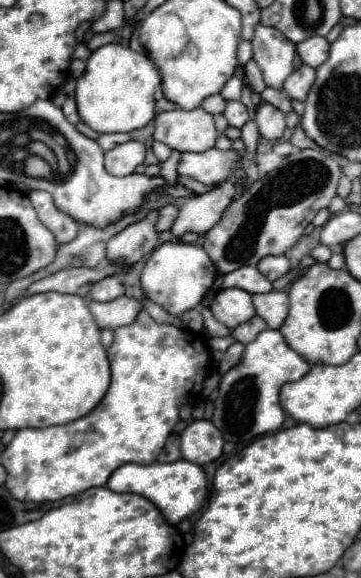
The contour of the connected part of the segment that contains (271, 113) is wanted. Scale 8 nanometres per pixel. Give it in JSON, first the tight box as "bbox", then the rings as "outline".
{"bbox":[254,103,286,141],"outline":[[[262,103],[256,109],[254,121],[256,121],[260,135],[266,137],[266,139],[270,139],[270,141],[280,139],[282,133],[284,133],[284,129],[286,129],[284,113],[280,109],[276,109],[274,105],[270,105],[270,103]]]}

